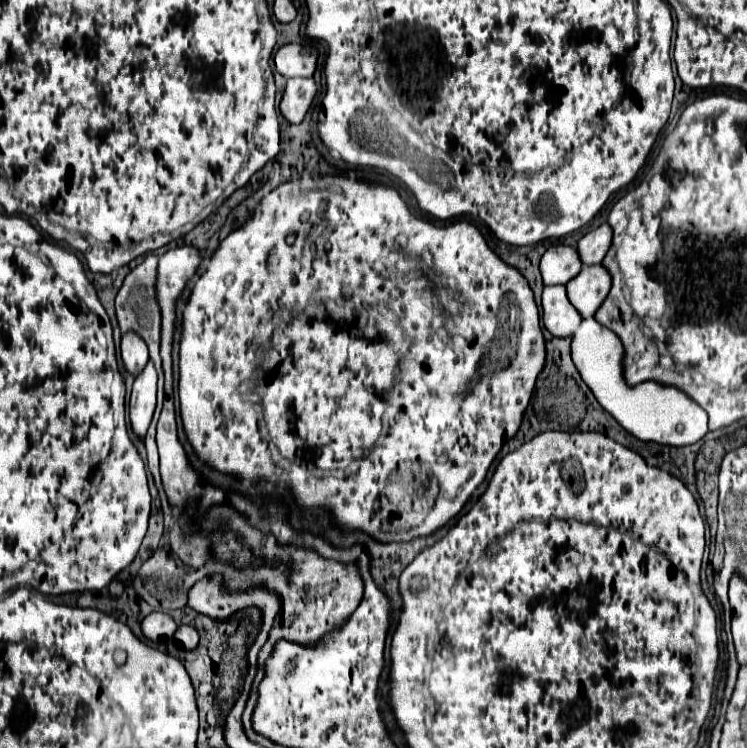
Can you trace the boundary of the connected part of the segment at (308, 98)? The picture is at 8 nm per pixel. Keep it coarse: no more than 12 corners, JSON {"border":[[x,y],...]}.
{"border":[[288,79],[280,111],[302,123],[314,97],[314,79]]}

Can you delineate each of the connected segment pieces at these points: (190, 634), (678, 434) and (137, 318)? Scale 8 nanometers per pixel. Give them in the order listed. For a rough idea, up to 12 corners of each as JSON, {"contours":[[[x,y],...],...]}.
{"contours":[[[180,625],[174,639],[186,651],[198,647],[198,631]],[[594,317],[572,361],[634,437],[684,447],[708,415],[674,385],[624,381],[624,345]],[[158,257],[132,269],[118,295],[122,335],[138,333],[160,365]]]}

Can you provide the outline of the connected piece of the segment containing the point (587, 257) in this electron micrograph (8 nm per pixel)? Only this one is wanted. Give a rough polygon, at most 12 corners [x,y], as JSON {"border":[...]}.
{"border":[[602,223],[578,241],[584,265],[600,263],[612,243],[612,227]]}

